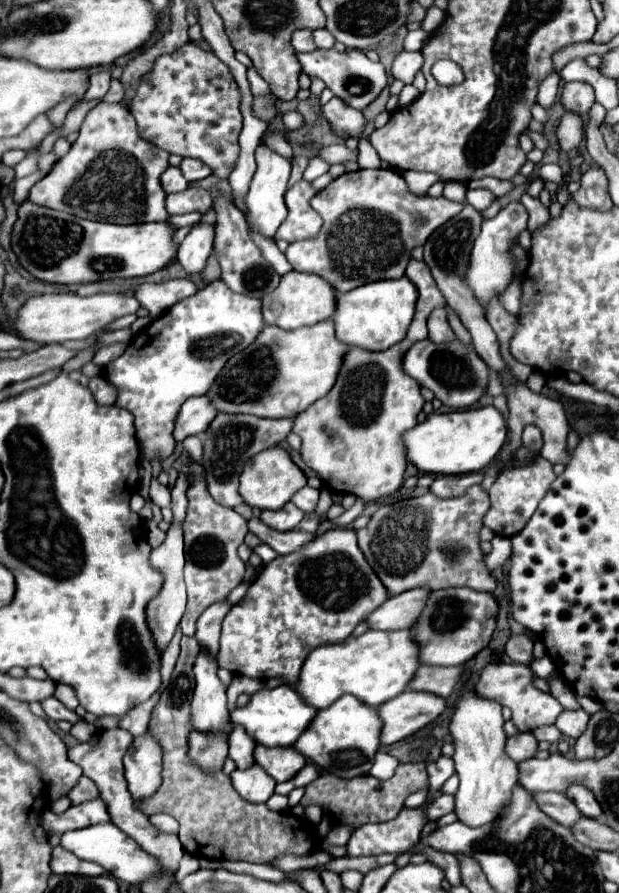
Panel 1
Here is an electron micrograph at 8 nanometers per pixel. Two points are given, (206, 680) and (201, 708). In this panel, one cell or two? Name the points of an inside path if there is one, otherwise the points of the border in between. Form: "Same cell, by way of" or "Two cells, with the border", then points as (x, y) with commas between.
Same cell, by way of (202, 694)

